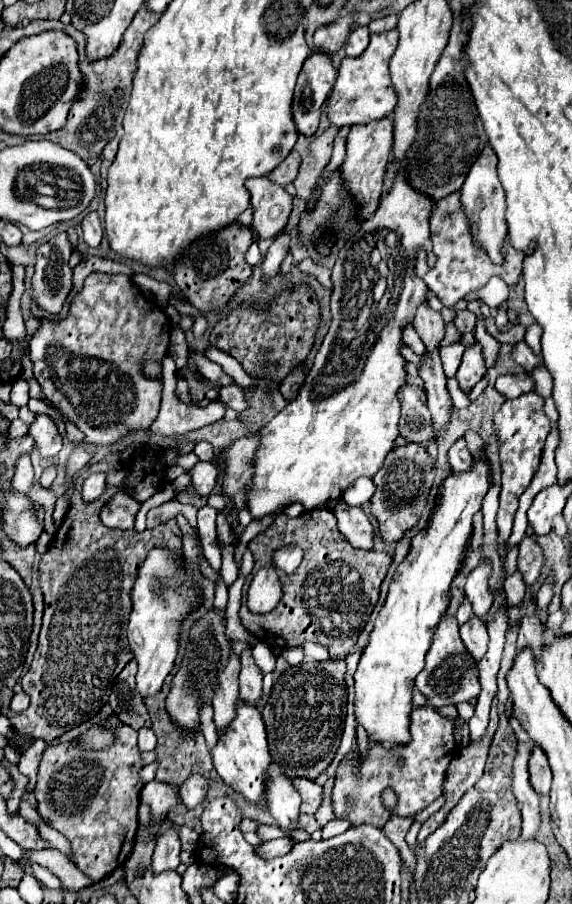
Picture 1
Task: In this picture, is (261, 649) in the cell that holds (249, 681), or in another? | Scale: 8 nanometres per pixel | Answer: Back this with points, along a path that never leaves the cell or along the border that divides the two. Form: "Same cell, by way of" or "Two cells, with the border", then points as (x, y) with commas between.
Two cells, with the border (250, 648), (256, 666), (258, 666), (260, 672), (262, 672), (263, 675)

